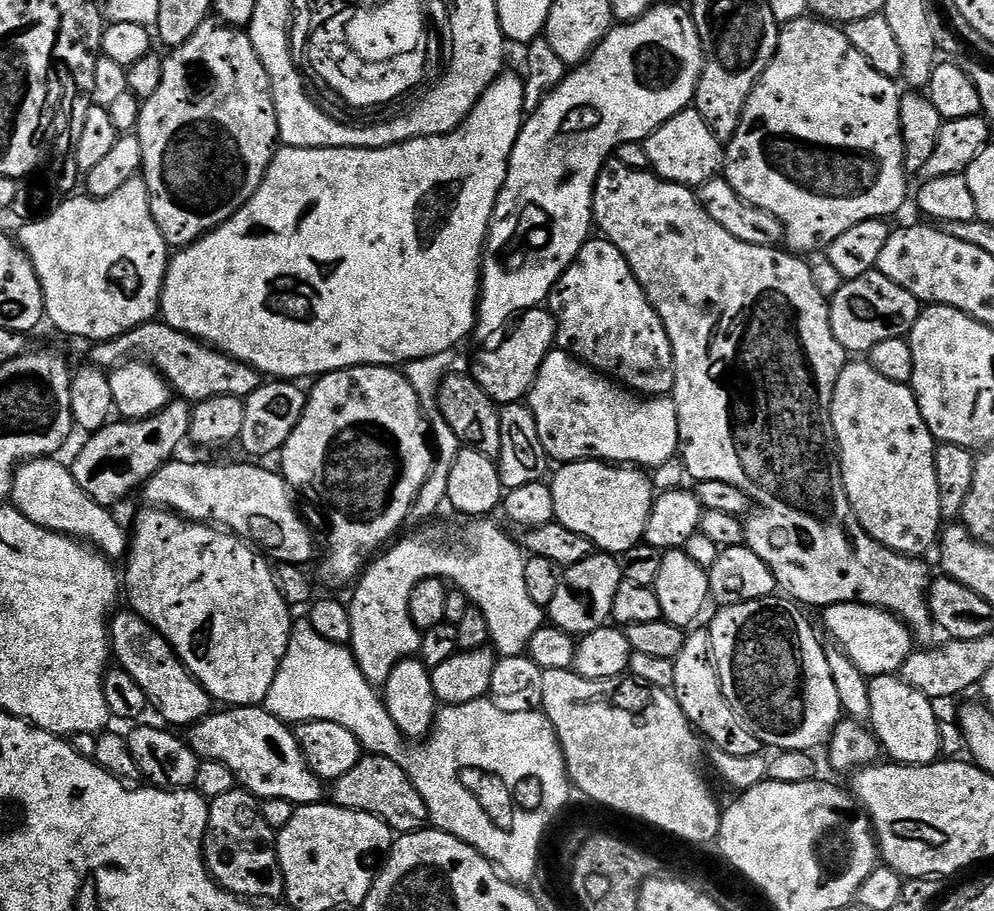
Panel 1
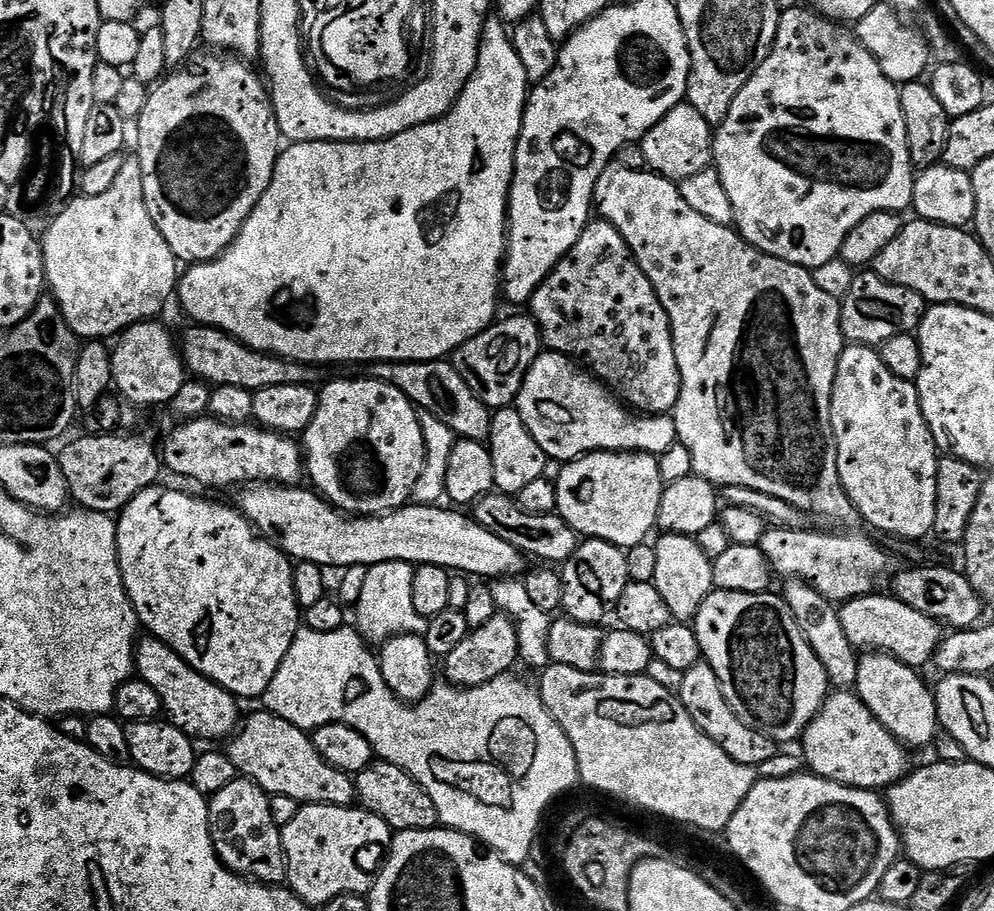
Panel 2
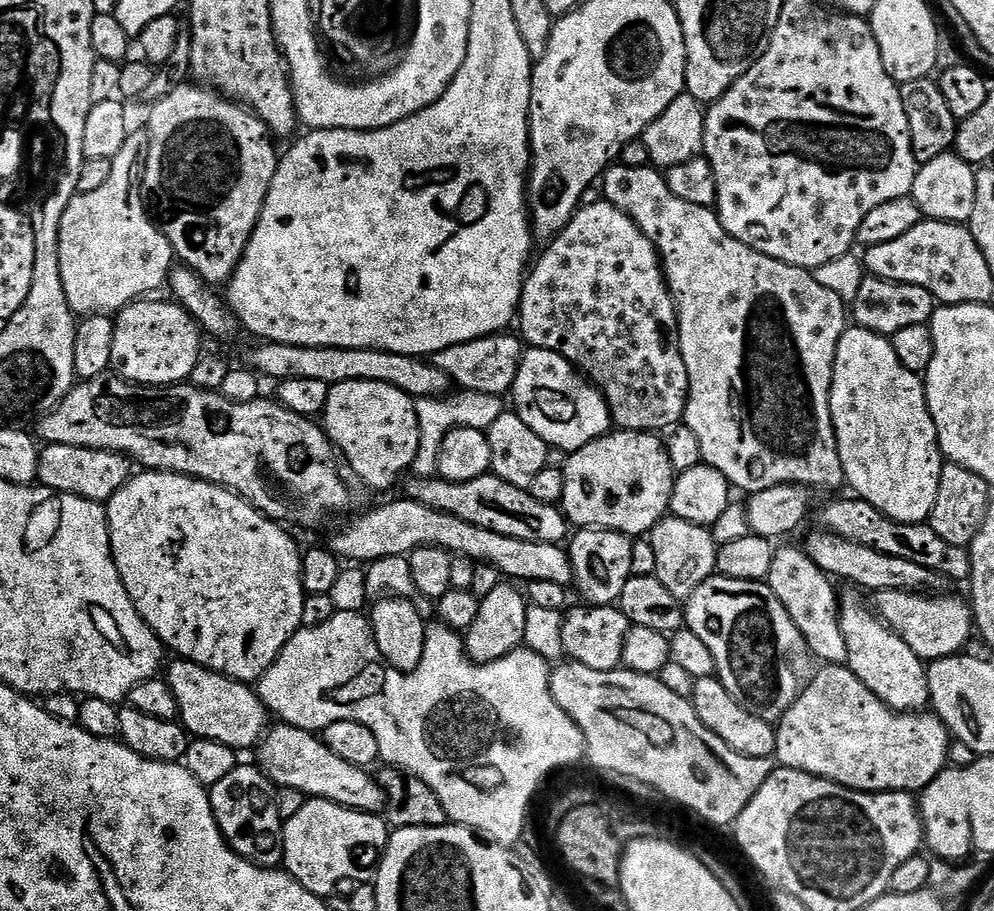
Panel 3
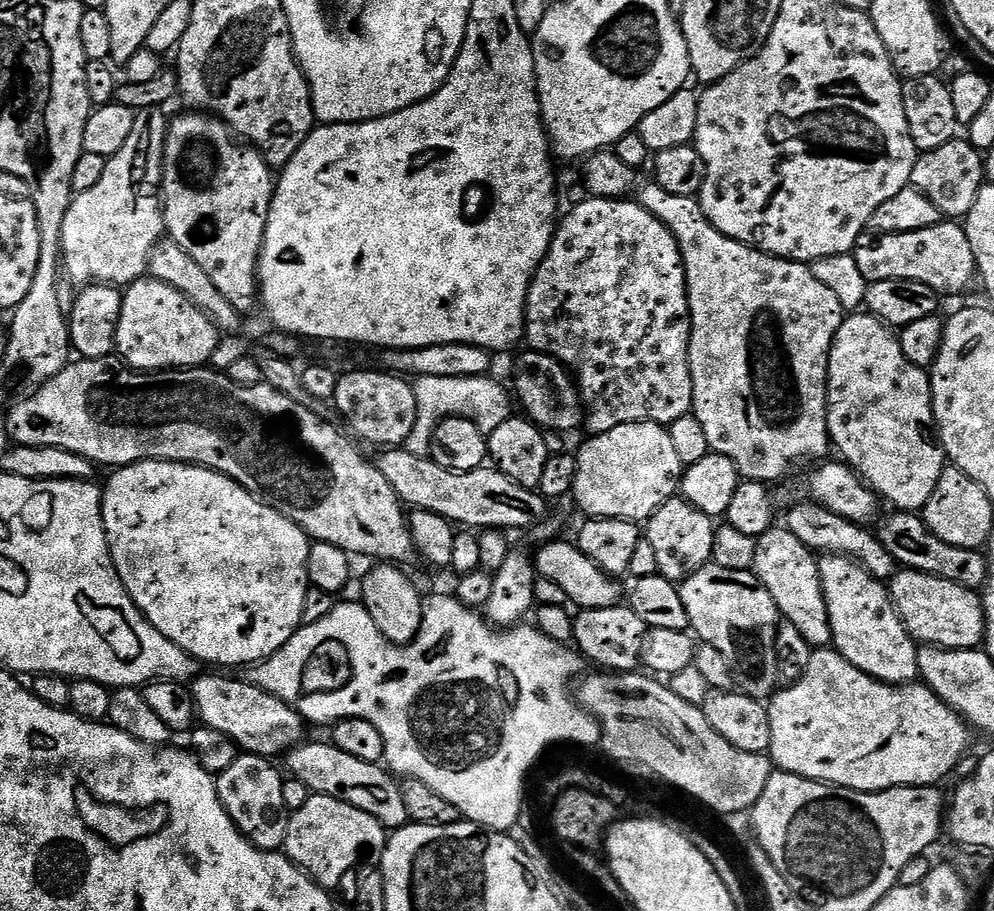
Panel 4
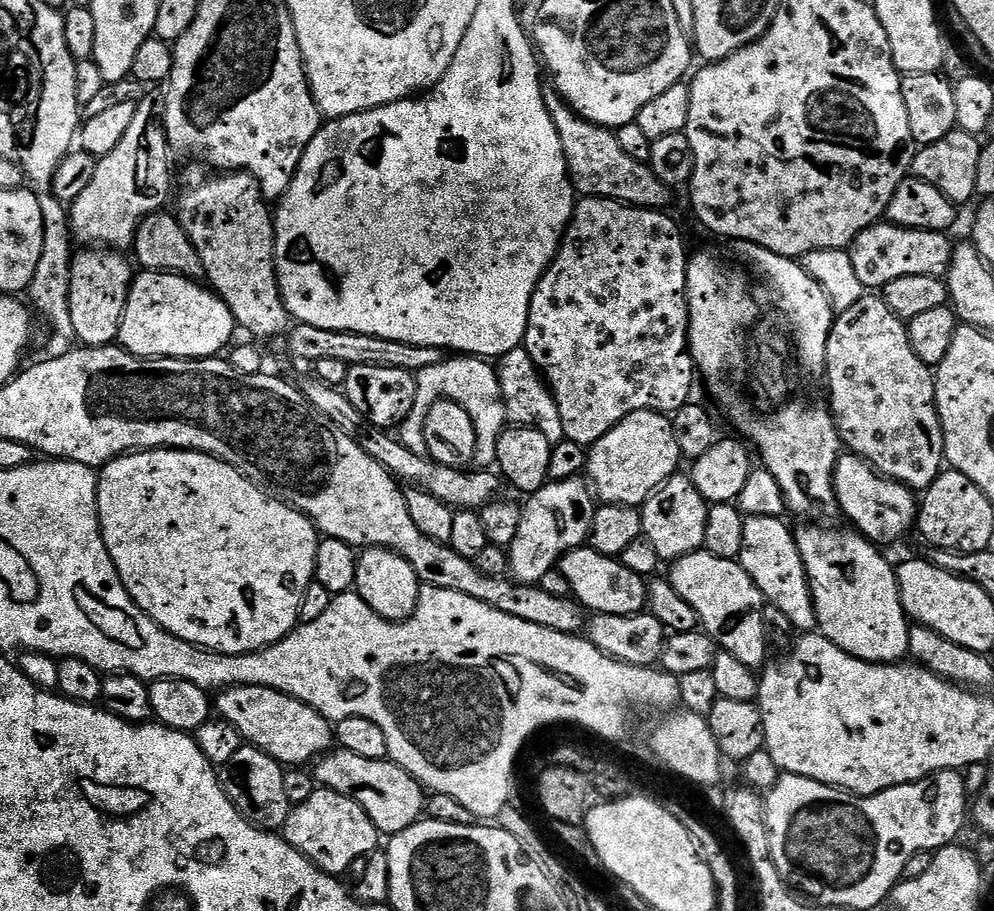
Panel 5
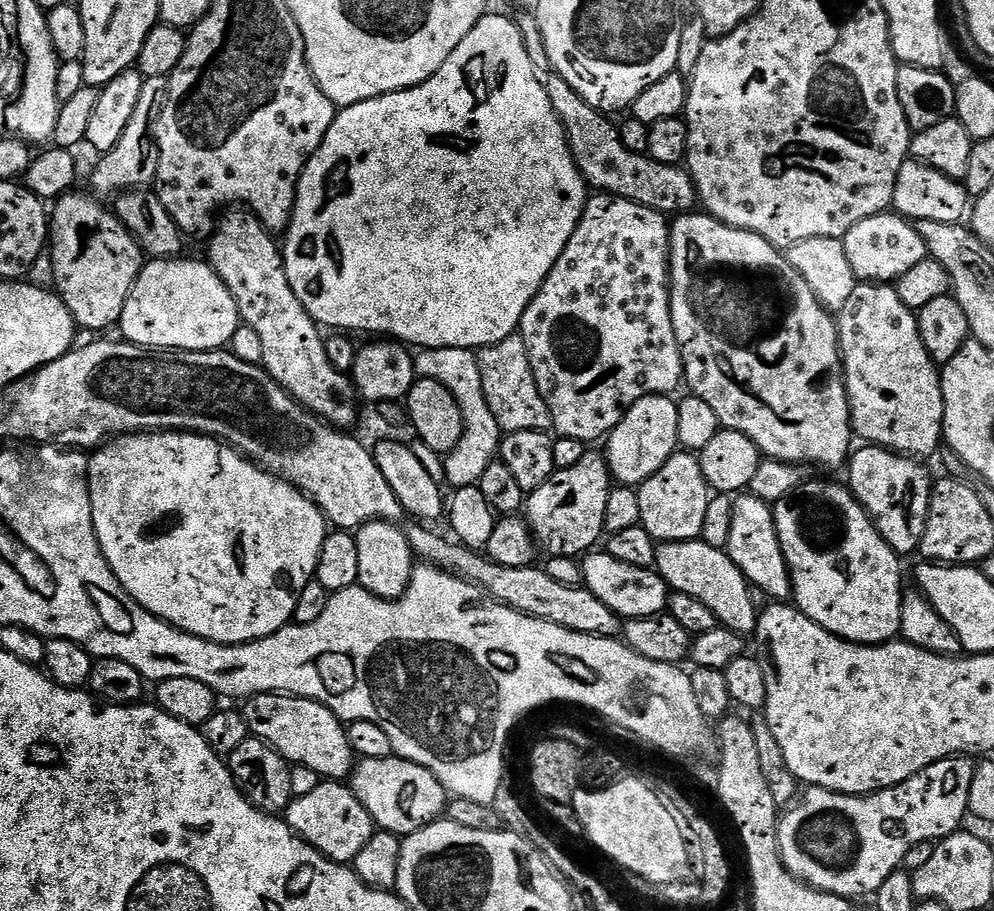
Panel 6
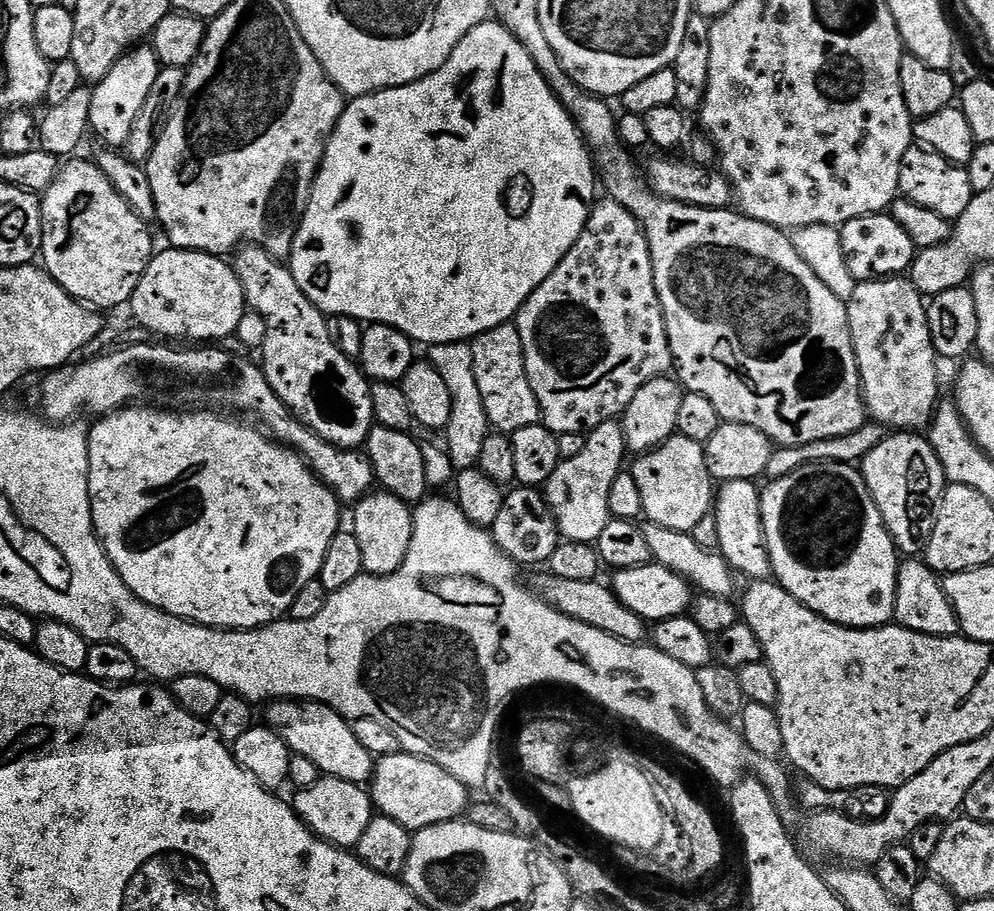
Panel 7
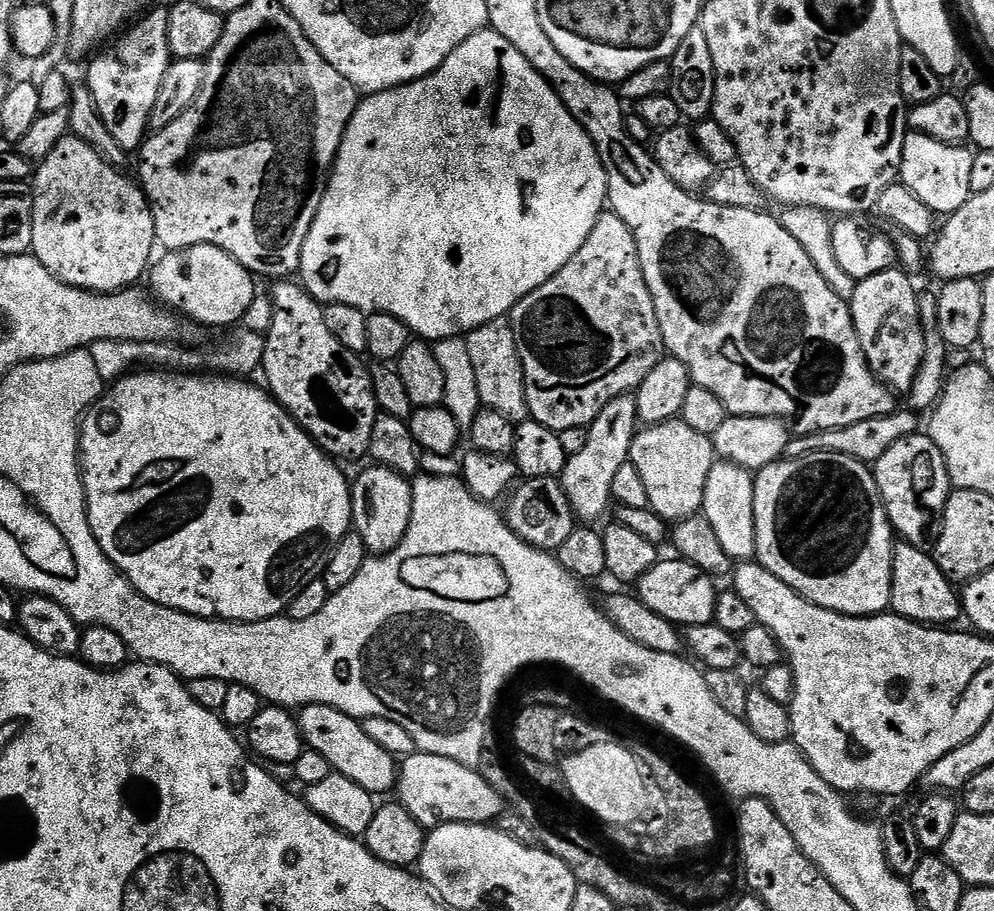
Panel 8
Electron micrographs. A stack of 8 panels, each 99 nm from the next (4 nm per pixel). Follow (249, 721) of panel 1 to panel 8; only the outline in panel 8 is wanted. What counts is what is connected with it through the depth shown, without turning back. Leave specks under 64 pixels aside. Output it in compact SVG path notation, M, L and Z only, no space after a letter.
M416 751L412 756L403 757L398 764L398 779L394 789L398 803L407 810L414 822L431 830L443 824L487 824L499 821L506 811L505 797L500 794L475 767L454 762L454 758L442 758L438 754Z

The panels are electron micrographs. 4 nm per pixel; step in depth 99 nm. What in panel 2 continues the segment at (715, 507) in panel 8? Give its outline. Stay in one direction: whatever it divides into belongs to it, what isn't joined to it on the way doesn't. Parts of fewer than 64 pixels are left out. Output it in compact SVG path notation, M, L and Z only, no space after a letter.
M792 578L785 584L788 585L782 589L784 601L790 606L794 622L798 622L806 642L810 642L810 650L818 654L818 662L822 662L822 670L826 670L829 685L836 690L855 689L860 656L857 648L850 643L842 630L837 605L804 580Z

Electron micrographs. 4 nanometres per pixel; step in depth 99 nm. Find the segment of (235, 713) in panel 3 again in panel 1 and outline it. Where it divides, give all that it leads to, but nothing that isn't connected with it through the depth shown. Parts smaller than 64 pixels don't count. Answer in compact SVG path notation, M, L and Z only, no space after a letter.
M117 611L110 620L112 656L118 667L126 670L126 674L130 674L130 678L134 678L138 686L142 686L142 694L146 694L149 705L154 712L156 708L157 714L165 720L161 721L173 729L184 730L212 715L212 696L192 677L170 642L166 642L164 635L145 622L138 613L123 611Z

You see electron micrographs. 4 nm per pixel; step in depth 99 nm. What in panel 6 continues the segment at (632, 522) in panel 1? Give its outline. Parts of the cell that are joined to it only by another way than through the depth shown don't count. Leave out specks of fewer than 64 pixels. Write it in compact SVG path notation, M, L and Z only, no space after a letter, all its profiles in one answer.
M644 396L624 415L622 422L606 437L606 459L613 481L620 486L646 482L680 448L678 442L678 403L672 396Z

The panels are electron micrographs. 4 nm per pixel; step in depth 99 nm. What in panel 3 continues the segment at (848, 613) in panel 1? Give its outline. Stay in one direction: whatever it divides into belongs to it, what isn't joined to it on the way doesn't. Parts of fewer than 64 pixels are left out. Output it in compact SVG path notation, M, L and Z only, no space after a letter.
M886 590L875 593L874 612L893 632L897 632L925 662L940 660L944 656L954 656L965 651L968 639L974 636L972 609L956 597L956 594L942 596L919 596L917 592Z

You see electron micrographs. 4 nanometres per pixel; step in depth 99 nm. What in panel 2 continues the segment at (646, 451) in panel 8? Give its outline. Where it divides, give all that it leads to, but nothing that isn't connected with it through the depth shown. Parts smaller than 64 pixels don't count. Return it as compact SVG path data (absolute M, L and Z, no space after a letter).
M665 532L659 538L661 540L655 541L654 544L657 557L654 578L651 584L656 587L658 594L662 594L662 599L665 600L666 607L670 609L673 621L695 621L702 602L714 591L712 583L712 559L704 553L702 546L696 541L695 536L683 536L677 532Z

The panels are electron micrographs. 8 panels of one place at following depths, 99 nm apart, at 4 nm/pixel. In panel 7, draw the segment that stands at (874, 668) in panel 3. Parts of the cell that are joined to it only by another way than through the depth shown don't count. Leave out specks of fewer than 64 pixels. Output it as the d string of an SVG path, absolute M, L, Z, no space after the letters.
M811 464L765 485L760 494L760 509L776 583L814 610L814 614L835 624L880 628L893 623L898 571L896 543L882 522L882 514L859 467Z

